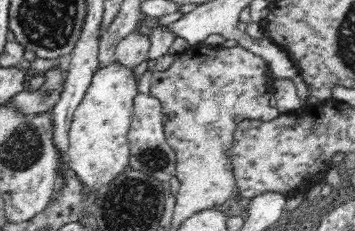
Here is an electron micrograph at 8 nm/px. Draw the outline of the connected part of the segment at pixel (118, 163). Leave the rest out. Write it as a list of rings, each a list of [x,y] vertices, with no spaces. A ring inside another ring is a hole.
[[[117,60],[98,67],[83,100],[75,108],[65,157],[67,168],[75,171],[83,181],[83,193],[97,192],[127,169],[128,132],[134,115],[134,98],[139,93],[133,70]]]

